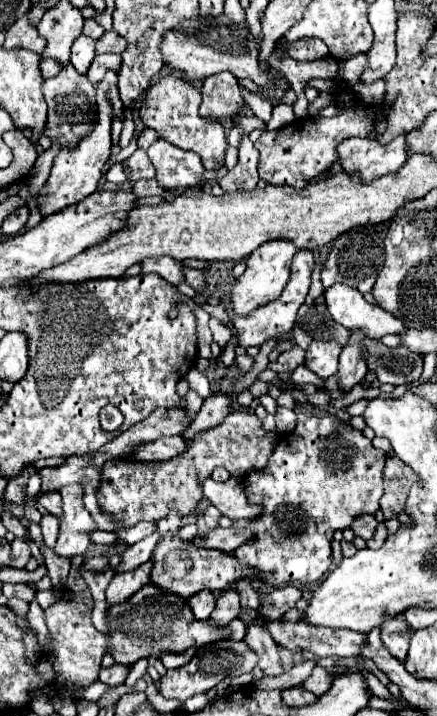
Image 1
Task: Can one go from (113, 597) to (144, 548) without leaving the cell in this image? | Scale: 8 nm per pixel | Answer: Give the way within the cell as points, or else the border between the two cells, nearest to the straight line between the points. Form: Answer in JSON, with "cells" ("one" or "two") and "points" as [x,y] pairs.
{"cells":"two","points":[[116,573],[123,573],[138,568],[139,566],[141,566],[141,564],[150,561]]}

